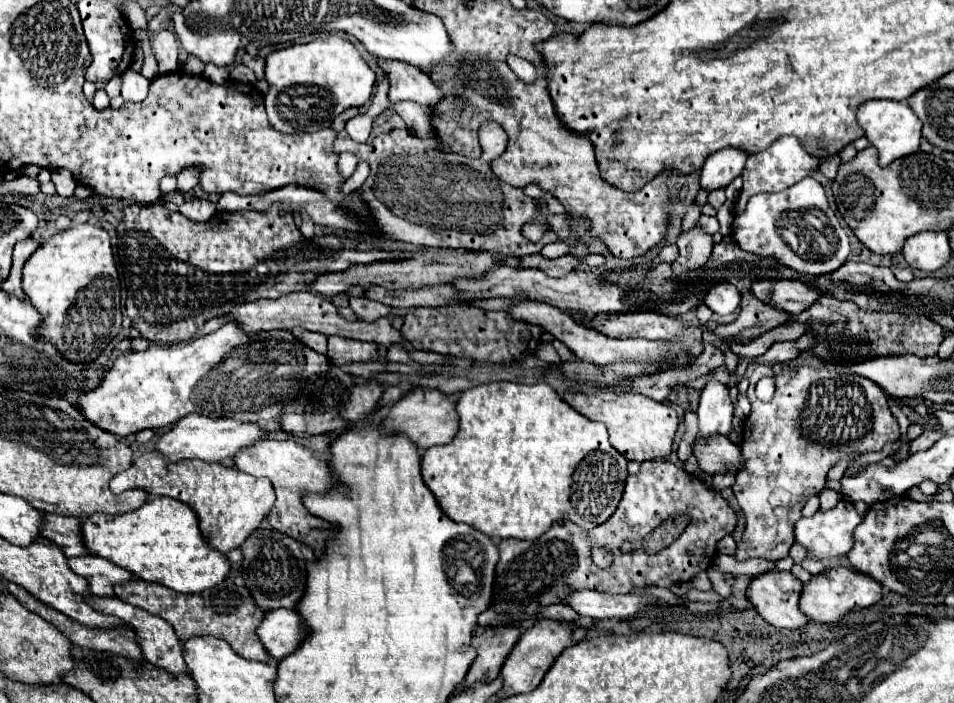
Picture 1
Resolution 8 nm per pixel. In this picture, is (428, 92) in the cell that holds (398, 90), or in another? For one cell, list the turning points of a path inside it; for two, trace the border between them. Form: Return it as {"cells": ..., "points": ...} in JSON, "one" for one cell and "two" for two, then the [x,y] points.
{"cells":"one","points":[[413,90]]}

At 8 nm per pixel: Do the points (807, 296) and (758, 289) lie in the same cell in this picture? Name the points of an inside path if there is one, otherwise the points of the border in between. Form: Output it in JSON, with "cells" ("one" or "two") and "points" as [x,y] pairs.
{"cells":"two","points":[[766,303],[766,301],[769,301],[771,290],[773,290],[773,282],[775,282],[775,280],[783,279]]}

